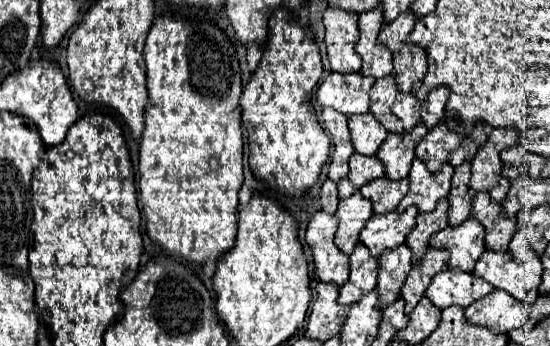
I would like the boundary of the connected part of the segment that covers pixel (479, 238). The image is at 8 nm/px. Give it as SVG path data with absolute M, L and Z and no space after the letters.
M467 218L459 226L447 226L441 232L435 232L429 240L429 246L447 248L451 252L447 266L471 272L485 248L485 228L477 218Z

